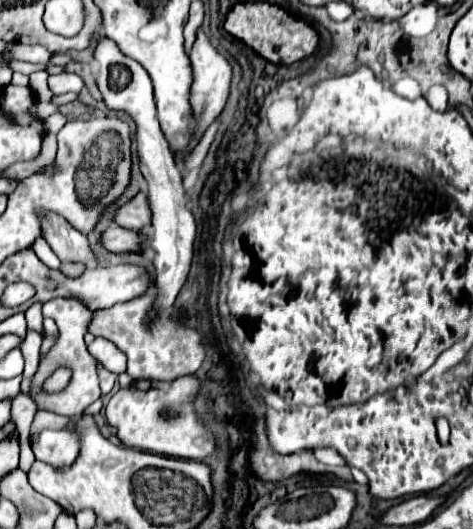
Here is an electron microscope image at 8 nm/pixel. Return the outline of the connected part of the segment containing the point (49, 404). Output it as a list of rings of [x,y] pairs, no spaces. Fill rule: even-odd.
[[[54,298],[52,302],[46,302],[42,306],[42,316],[44,318],[52,318],[56,322],[59,330],[59,338],[52,346],[52,349],[41,357],[38,371],[32,378],[32,388],[30,388],[30,398],[36,402],[38,408],[42,410],[50,410],[56,414],[64,414],[64,416],[72,416],[72,414],[82,414],[82,410],[92,404],[94,400],[100,398],[100,388],[98,388],[98,376],[96,376],[96,366],[94,366],[94,358],[88,354],[86,344],[84,344],[84,334],[86,334],[86,326],[90,320],[90,310],[82,304],[76,302],[74,298]],[[60,366],[66,366],[72,370],[72,378],[68,382],[68,386],[60,392],[44,392],[42,384],[44,380]]]

